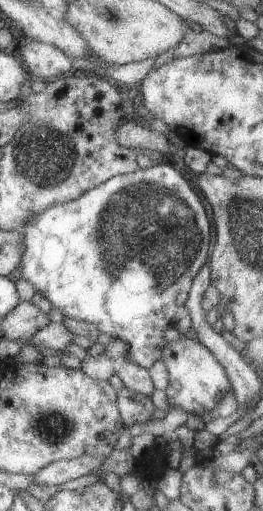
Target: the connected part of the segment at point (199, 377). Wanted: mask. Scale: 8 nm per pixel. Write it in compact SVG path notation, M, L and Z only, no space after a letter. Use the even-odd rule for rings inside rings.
M181 335L178 340L165 343L160 359L166 364L171 382L176 388L174 394L178 398L175 402L170 401L169 405L182 408L186 414L198 416L205 425L212 422L211 411L232 390L232 384L226 376L224 366L216 360L212 351L200 344L199 340L190 340L190 338Z

